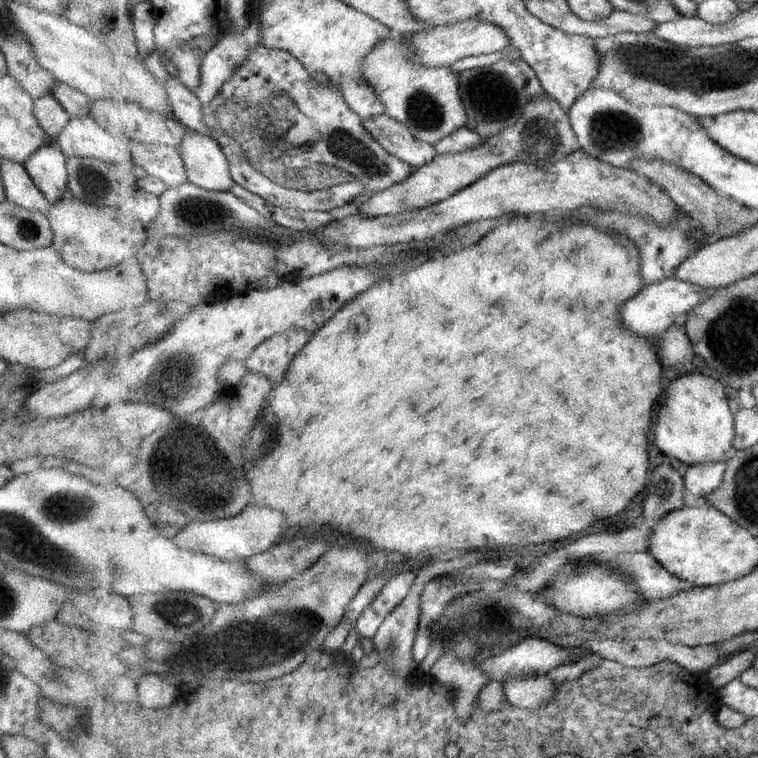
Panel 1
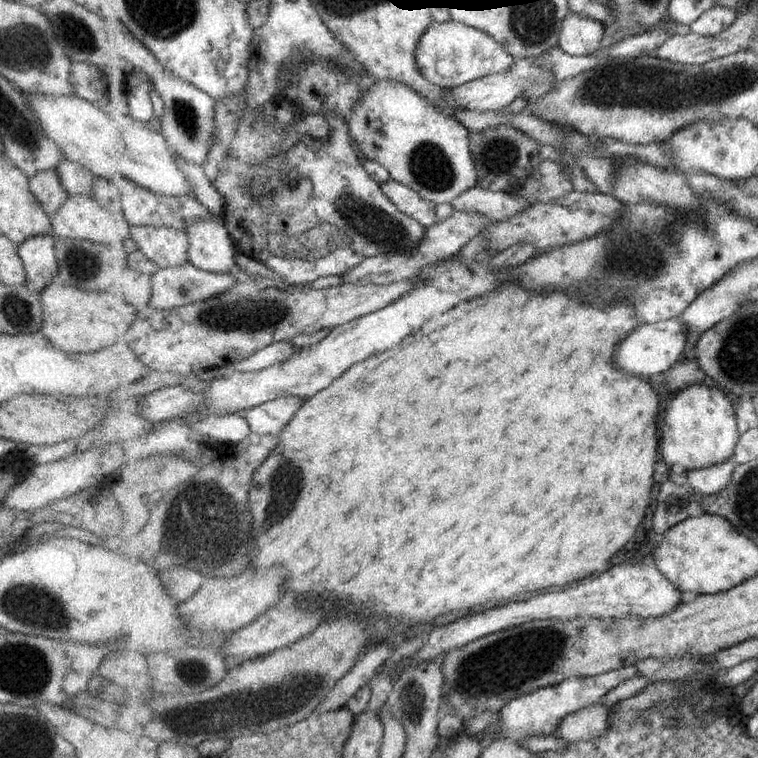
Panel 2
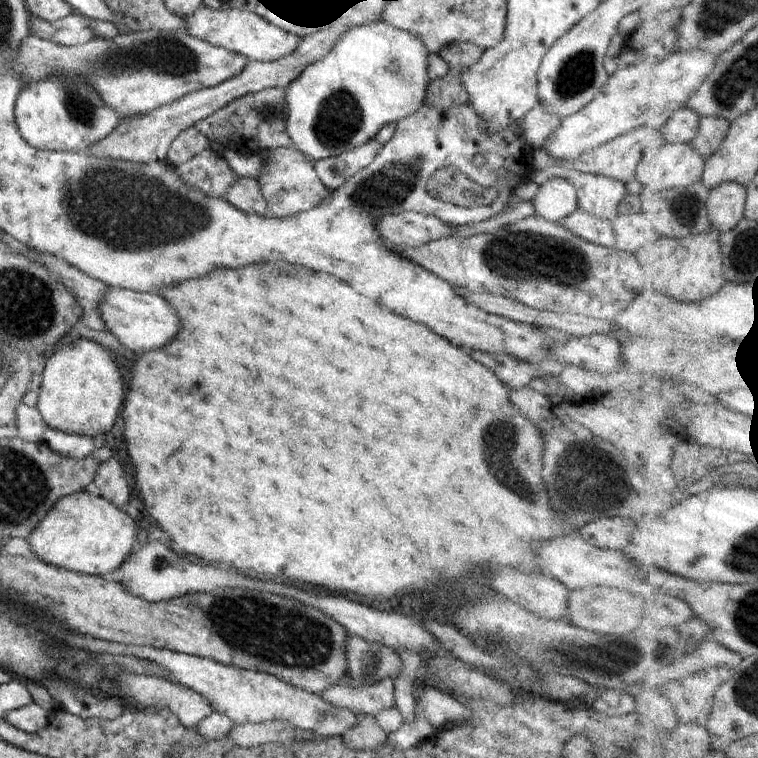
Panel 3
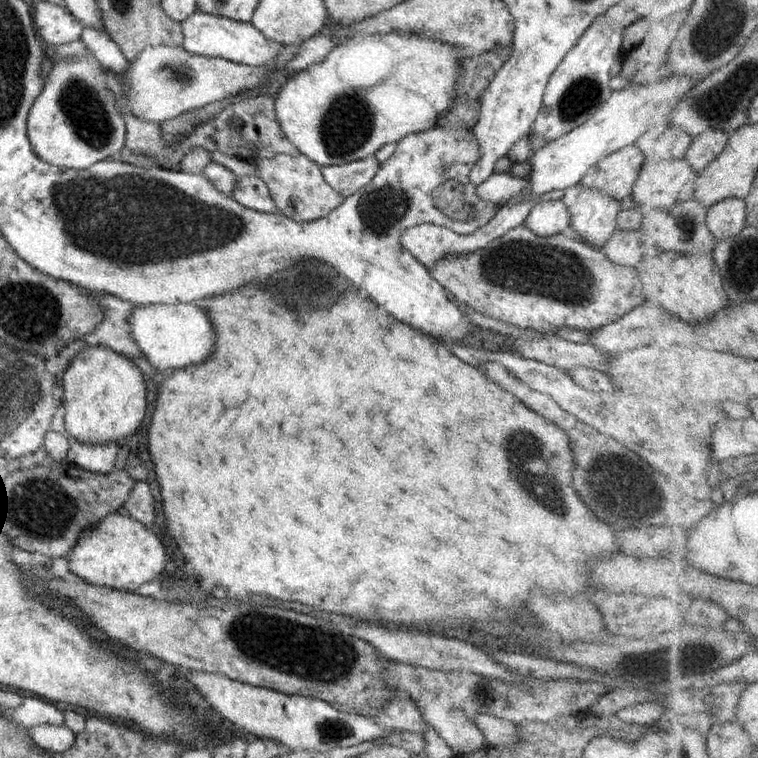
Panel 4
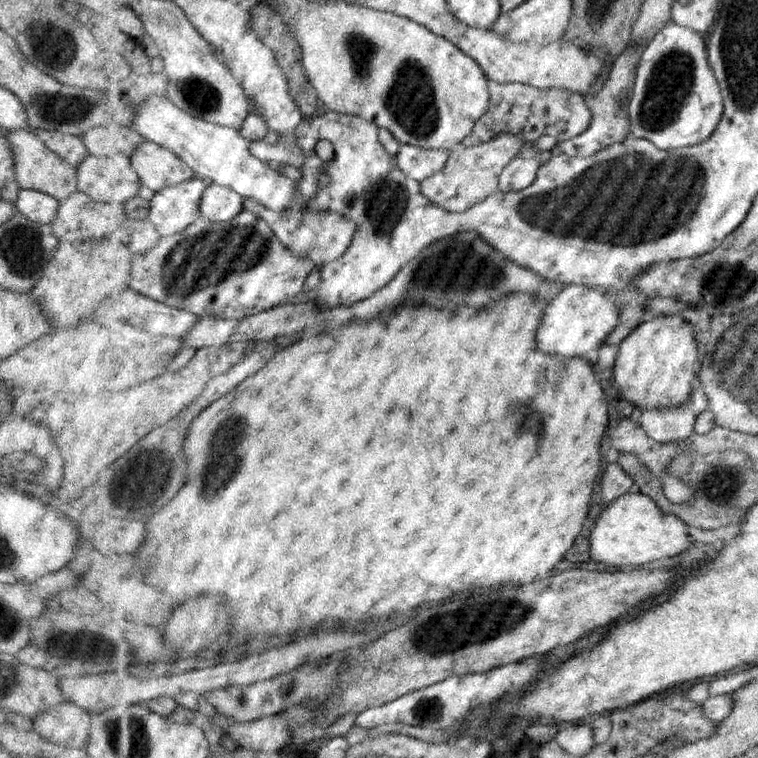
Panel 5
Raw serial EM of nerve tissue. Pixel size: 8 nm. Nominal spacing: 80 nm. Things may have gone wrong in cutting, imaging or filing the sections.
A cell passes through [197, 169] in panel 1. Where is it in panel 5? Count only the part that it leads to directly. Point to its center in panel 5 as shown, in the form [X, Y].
[221, 204]

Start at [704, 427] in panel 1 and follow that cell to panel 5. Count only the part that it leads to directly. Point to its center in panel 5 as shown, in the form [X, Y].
[656, 365]

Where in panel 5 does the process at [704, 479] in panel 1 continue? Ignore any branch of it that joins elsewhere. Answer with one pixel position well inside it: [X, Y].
[676, 426]

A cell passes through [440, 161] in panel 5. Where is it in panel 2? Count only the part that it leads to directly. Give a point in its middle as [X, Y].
[428, 213]

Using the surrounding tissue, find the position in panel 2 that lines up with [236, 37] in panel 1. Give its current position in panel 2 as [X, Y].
[239, 87]

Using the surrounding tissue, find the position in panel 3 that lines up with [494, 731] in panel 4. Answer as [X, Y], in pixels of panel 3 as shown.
[475, 718]

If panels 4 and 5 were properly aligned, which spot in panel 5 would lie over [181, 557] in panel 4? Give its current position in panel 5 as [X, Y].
[586, 538]

